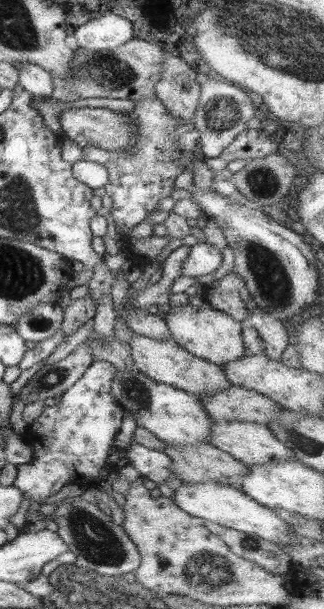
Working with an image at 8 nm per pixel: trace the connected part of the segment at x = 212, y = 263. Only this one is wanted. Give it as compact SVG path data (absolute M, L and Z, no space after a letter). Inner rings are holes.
M199 243L189 249L188 258L183 261L181 276L199 277L213 273L221 267L222 252L213 243Z

